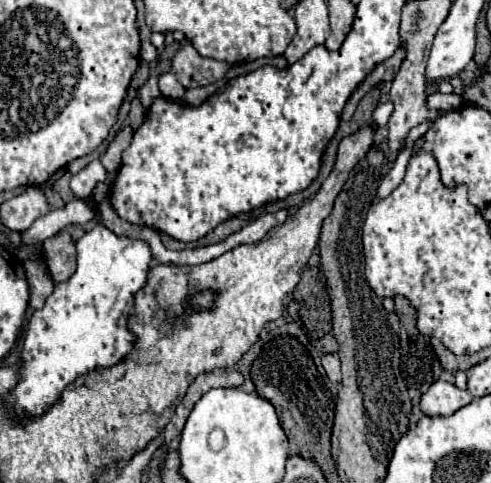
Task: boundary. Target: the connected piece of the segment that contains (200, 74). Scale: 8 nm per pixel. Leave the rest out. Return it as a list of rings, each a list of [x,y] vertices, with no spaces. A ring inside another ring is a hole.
[[[183,44],[171,64],[171,72],[175,74],[177,82],[185,90],[219,82],[219,80],[223,80],[227,70],[229,70],[227,62],[199,56],[191,44]]]

